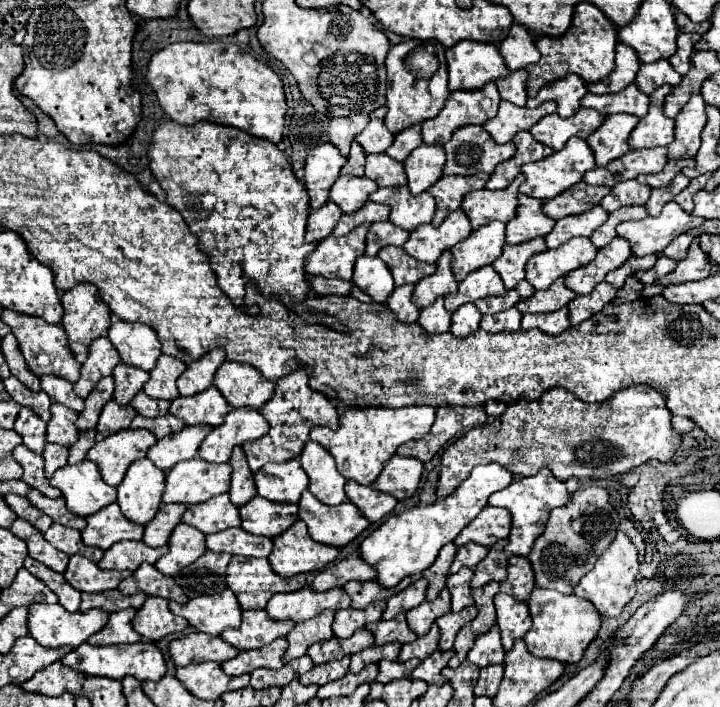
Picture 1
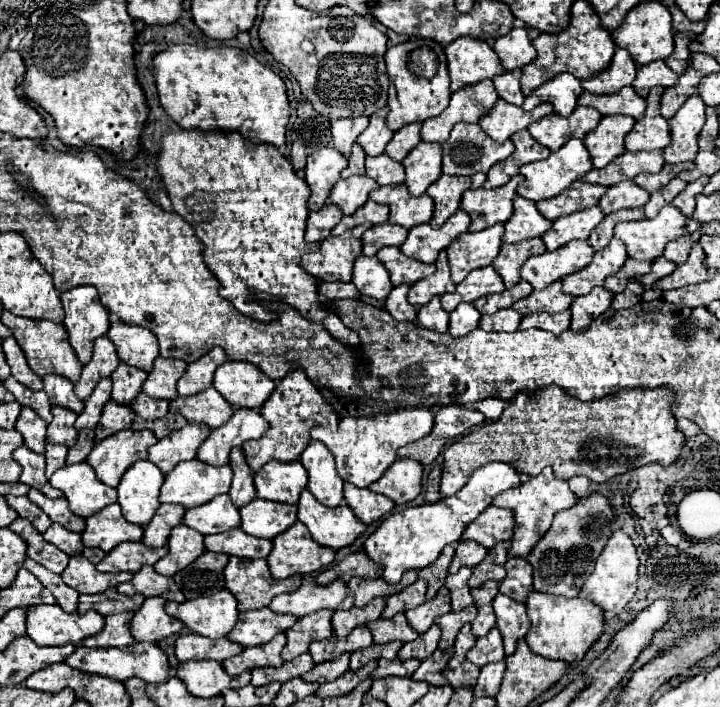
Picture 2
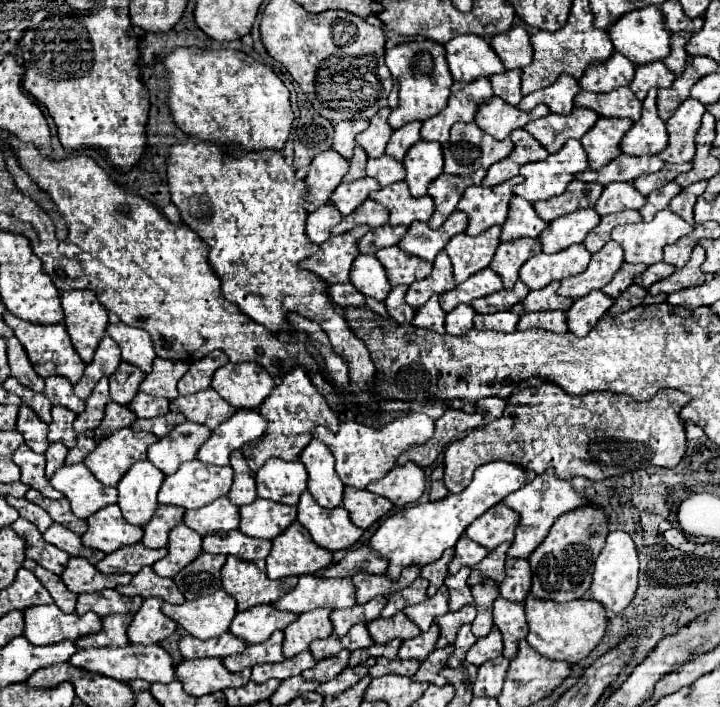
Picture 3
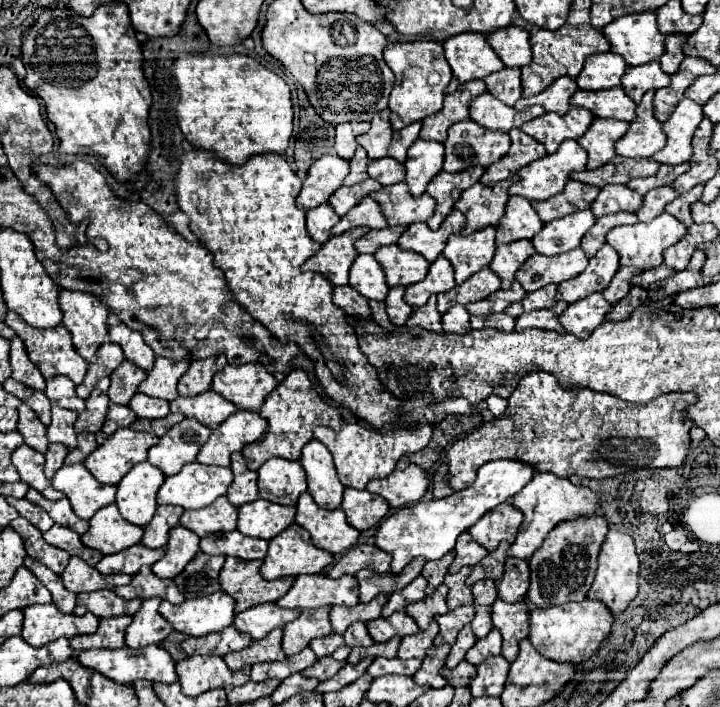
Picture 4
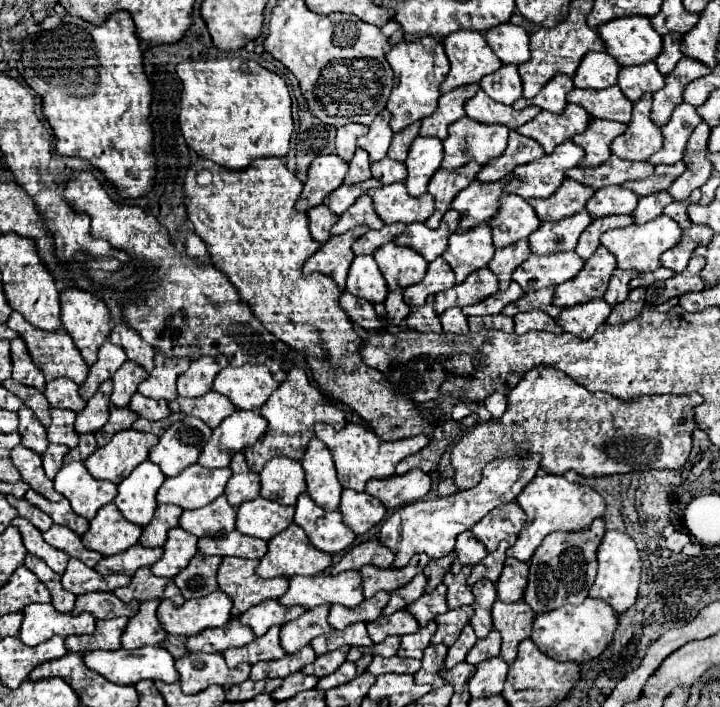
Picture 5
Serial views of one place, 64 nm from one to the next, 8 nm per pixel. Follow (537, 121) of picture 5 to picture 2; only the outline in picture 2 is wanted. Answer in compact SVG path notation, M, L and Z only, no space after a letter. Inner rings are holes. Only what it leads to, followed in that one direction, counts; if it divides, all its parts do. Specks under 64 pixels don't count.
M578 106L568 118L562 118L556 112L544 116L542 120L530 124L528 132L542 146L556 152L570 138L584 138L592 128L596 128L600 118L602 118L600 112L596 112L592 108L586 108L586 106Z

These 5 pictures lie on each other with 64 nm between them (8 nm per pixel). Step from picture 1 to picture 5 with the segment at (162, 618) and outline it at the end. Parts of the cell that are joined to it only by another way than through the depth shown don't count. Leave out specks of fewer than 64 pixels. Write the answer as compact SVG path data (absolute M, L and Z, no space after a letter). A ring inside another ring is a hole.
M150 600L142 602L140 610L136 616L128 620L128 626L122 632L122 648L124 650L134 650L142 646L156 646L166 638L166 632L162 630L158 618L156 618L156 608L160 600Z

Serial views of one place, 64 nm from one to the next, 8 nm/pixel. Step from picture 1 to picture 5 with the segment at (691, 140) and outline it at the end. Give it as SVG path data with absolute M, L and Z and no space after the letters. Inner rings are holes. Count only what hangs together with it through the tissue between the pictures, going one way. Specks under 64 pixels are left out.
M682 102L674 112L666 126L662 126L664 146L656 154L648 158L650 164L676 164L684 156L684 148L688 142L688 136L692 134L692 128L700 124L700 116L696 116L696 108L692 104Z

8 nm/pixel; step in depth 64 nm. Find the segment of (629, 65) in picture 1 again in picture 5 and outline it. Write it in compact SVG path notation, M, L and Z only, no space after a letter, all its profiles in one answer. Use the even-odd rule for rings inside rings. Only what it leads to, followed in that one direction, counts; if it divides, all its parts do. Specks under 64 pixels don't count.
M590 52L588 56L584 56L572 80L576 88L604 90L616 84L618 72L620 66L616 64L616 60L612 60L612 56L608 56L606 52Z

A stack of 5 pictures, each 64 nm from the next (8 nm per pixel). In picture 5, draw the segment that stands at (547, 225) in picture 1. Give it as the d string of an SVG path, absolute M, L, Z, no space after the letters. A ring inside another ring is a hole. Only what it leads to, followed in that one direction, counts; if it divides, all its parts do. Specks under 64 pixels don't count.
M502 194L498 212L488 220L488 226L492 228L494 246L504 248L530 236L540 226L540 220L536 220L534 208L524 198Z

